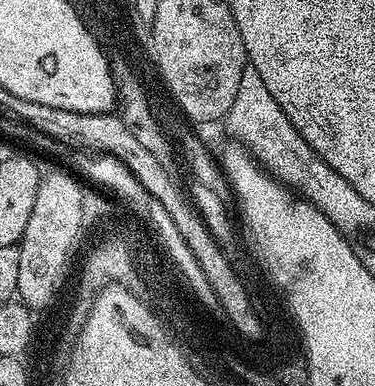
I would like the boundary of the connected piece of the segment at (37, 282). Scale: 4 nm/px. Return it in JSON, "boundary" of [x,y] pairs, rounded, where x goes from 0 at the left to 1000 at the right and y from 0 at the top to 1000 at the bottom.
{"boundary":[[[131,453],[112,461],[83,573],[61,604],[56,684],[51,687],[45,764],[88,808],[120,811],[152,775],[152,762],[176,749],[184,728],[173,702],[195,645],[216,622],[216,523],[205,490],[211,472],[184,453]]]}

